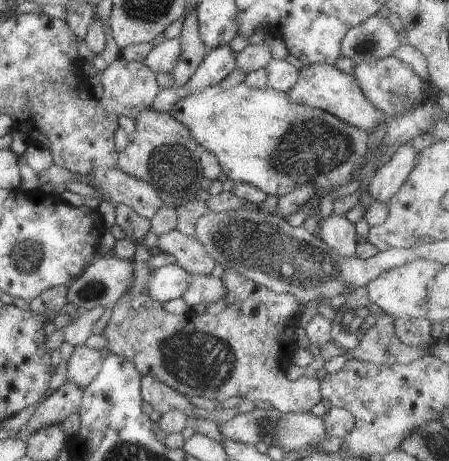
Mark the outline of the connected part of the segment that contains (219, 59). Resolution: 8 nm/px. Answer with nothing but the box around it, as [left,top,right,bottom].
[176,44,236,97]

